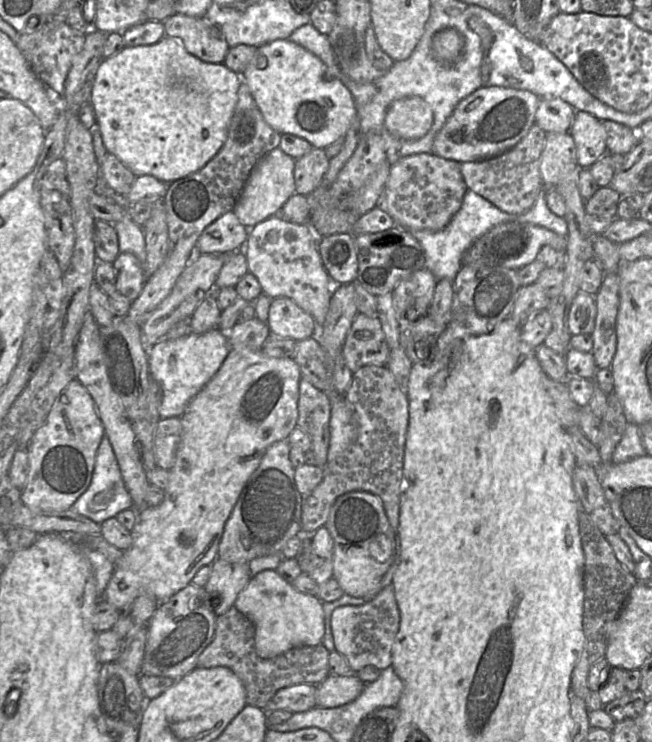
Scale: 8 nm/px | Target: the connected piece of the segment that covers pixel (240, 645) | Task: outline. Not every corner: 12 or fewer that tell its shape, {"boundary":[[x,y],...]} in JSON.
{"boundary":[[235,606],[217,617],[198,668],[225,667],[247,704],[264,709],[280,689],[329,675],[321,644],[270,659]]}

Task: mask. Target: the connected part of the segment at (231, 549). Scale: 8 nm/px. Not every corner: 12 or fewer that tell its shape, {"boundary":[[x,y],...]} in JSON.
{"boundary":[[287,440],[266,449],[225,523],[218,559],[280,554],[301,534]]}

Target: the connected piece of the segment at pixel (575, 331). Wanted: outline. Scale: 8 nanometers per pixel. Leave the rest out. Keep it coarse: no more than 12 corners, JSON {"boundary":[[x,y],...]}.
{"boundary":[[579,292],[568,314],[571,335],[591,335],[595,298]]}

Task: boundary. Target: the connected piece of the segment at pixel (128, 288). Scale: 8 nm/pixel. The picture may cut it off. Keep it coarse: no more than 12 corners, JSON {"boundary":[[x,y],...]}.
{"boundary":[[129,252],[113,262],[117,292],[132,302],[146,282]]}

